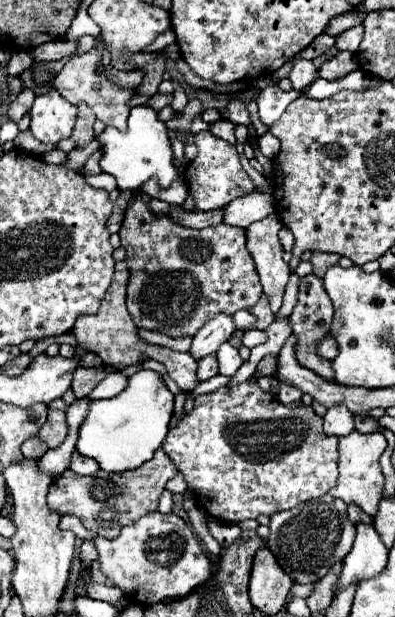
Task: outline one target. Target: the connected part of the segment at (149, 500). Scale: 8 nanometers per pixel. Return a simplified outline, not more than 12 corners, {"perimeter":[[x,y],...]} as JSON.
{"perimeter":[[175,464],[135,472],[65,470],[47,504],[111,540],[155,512]]}

